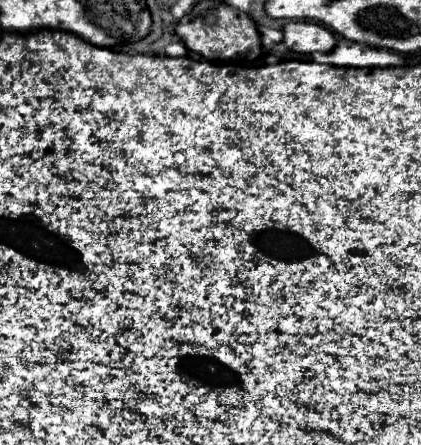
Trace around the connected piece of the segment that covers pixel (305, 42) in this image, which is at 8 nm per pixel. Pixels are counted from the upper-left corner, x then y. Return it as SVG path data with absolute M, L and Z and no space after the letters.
M290 22L282 32L284 44L298 54L330 52L336 46L334 34L316 22Z

